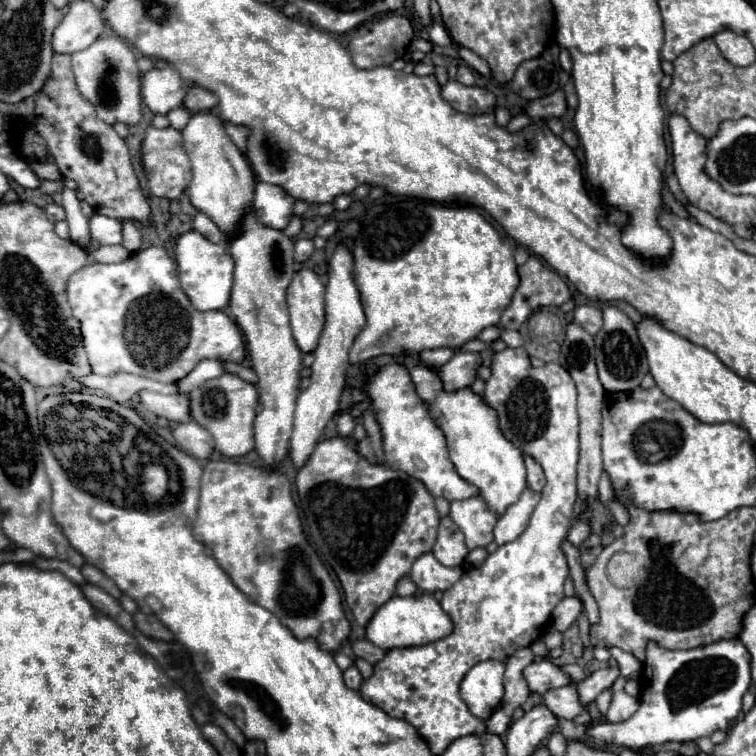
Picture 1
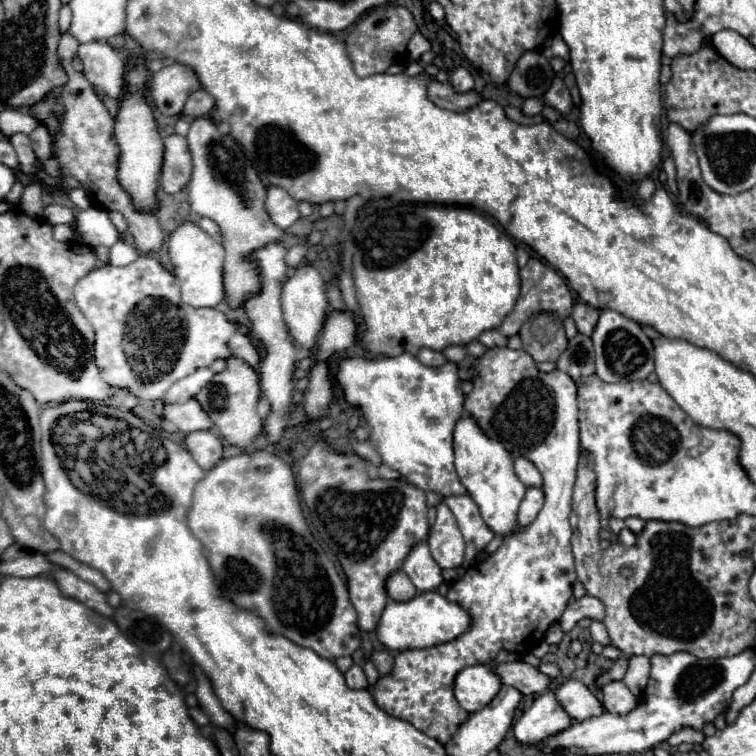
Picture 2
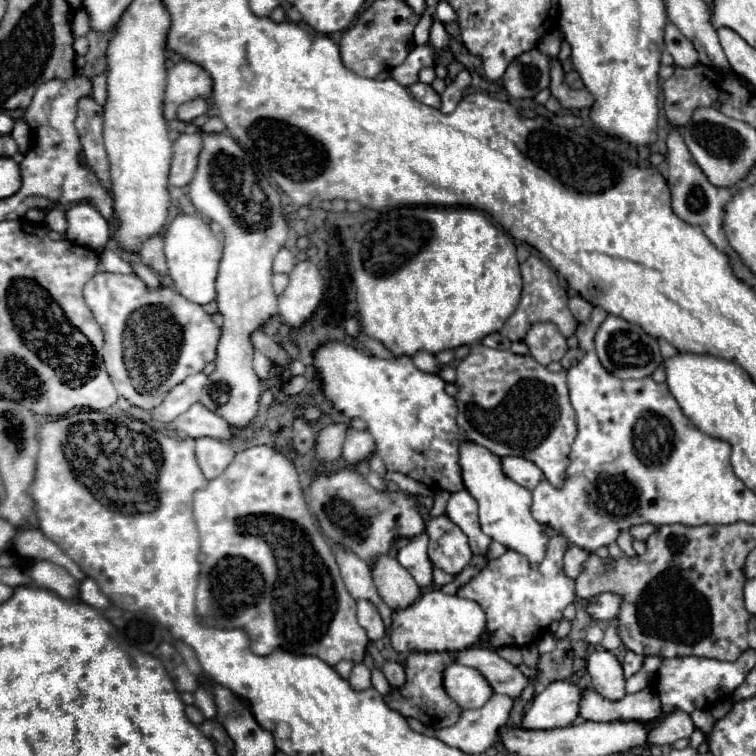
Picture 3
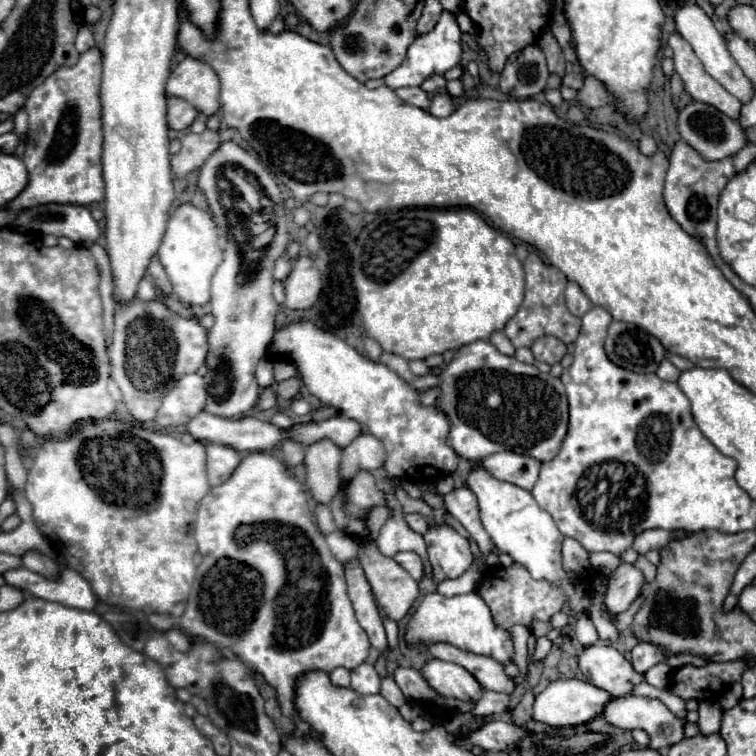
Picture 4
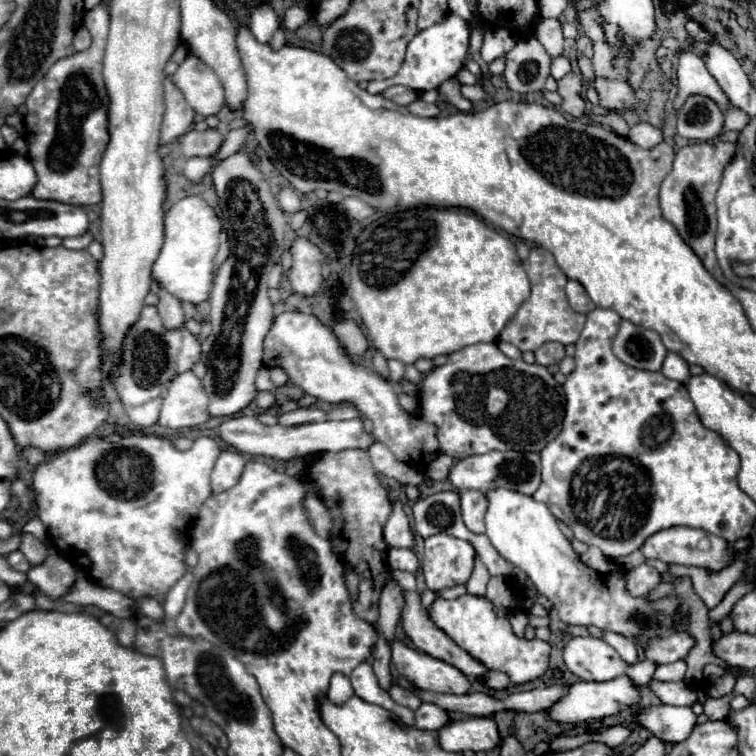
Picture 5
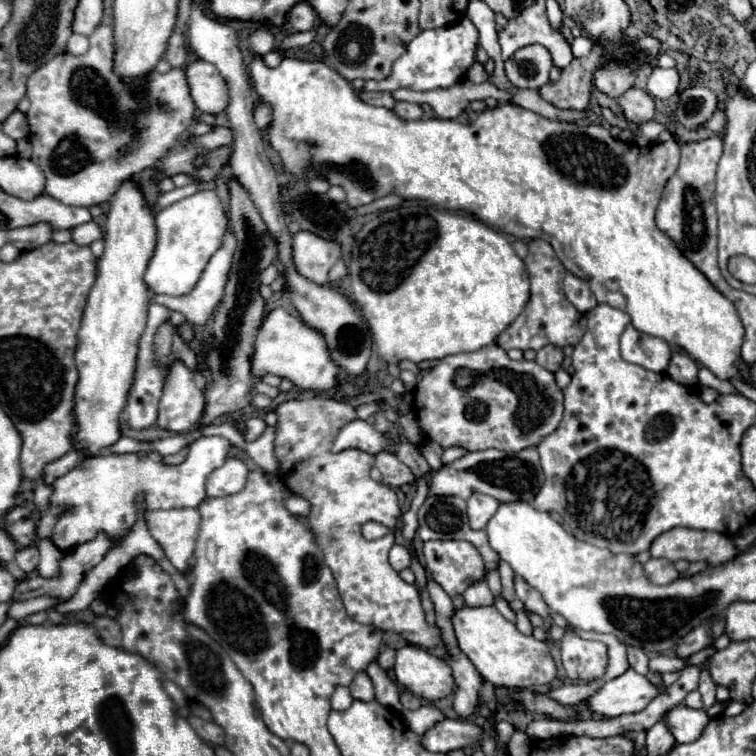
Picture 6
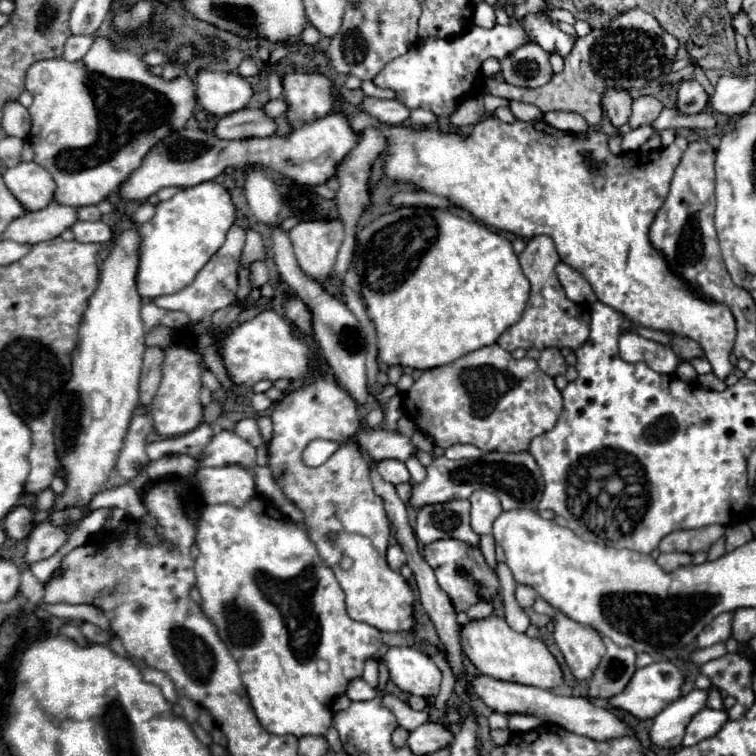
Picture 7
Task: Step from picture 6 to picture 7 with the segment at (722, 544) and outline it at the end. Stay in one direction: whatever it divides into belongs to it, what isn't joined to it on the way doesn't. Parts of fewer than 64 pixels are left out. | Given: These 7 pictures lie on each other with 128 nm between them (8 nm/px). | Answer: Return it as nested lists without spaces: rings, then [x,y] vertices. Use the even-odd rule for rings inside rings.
[[[712,524],[712,526],[704,526],[698,530],[680,530],[680,532],[672,532],[668,534],[662,542],[660,542],[660,552],[700,552],[700,550],[708,550],[720,536],[724,536],[726,526],[722,524]]]

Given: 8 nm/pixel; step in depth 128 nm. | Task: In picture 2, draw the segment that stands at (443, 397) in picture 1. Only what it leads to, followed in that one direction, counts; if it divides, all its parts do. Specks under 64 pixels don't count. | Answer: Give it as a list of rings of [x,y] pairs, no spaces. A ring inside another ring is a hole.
[[[464,416],[454,428],[454,454],[458,478],[478,504],[484,524],[494,534],[514,534],[518,530],[518,506],[526,494],[526,486],[520,484],[520,480],[516,480],[516,472],[512,472],[514,460],[510,452],[502,444],[496,444],[496,440],[488,440],[488,436],[484,436],[484,432]]]

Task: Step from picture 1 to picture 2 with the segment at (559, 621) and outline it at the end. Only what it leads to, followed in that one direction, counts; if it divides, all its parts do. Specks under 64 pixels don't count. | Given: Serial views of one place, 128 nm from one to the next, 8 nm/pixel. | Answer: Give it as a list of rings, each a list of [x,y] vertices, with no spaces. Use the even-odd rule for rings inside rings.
[[[584,596],[580,600],[574,600],[572,604],[568,604],[566,612],[560,618],[560,626],[564,632],[570,632],[574,628],[574,624],[582,618],[590,618],[590,620],[604,620],[606,610],[604,604],[594,598],[594,596]]]

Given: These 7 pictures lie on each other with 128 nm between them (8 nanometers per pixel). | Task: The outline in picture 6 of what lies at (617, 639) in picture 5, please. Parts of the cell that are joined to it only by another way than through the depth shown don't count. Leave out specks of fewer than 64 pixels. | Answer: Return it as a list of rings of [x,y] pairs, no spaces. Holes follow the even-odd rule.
[[[630,646],[628,648],[628,662],[640,674],[648,674],[650,672],[648,670],[648,656],[646,656],[646,652],[642,648],[632,648]]]

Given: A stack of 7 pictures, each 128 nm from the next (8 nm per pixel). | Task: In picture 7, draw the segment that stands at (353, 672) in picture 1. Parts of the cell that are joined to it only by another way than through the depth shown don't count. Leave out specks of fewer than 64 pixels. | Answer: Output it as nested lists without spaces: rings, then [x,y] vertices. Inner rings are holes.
[[[356,678],[348,684],[346,696],[350,700],[372,700],[376,696],[376,690],[370,684],[366,684],[362,678]]]

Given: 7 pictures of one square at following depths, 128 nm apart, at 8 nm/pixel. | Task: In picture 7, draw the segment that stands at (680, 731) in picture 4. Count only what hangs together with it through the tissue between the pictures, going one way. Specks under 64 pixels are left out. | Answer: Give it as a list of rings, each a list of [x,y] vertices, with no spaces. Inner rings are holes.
[[[704,708],[702,712],[698,712],[692,722],[686,728],[686,736],[682,746],[694,746],[700,740],[710,738],[710,732],[718,732],[728,720],[728,712],[726,710],[712,710],[712,708]]]

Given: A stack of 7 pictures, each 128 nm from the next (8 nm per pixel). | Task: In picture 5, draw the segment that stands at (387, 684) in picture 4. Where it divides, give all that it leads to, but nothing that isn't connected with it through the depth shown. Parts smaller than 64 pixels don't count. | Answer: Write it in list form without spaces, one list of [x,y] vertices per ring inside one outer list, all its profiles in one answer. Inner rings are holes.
[[[394,684],[394,686],[388,690],[388,694],[390,694],[390,698],[392,698],[394,702],[398,702],[398,704],[402,704],[402,706],[408,706],[410,710],[416,710],[416,708],[422,704],[422,700],[420,700],[412,690],[406,690],[406,688],[398,686],[398,684]]]

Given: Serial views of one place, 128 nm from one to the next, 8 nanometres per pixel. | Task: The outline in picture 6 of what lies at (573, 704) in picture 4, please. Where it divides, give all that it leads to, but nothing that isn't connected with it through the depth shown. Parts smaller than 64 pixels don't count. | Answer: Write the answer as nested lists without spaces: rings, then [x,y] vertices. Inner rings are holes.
[[[630,668],[624,672],[624,676],[618,676],[616,680],[604,684],[586,704],[590,710],[612,718],[644,710],[658,694],[660,688],[656,684]]]

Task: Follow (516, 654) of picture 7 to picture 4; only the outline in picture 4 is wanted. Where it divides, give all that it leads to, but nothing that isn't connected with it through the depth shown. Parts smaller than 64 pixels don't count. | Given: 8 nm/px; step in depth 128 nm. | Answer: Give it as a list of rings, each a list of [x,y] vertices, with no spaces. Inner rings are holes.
[[[438,592],[426,594],[418,610],[414,612],[412,620],[408,622],[408,632],[406,640],[410,644],[434,644],[434,642],[448,642],[456,648],[462,648],[466,652],[482,654],[482,656],[492,656],[496,662],[502,666],[510,664],[514,658],[514,646],[512,646],[512,636],[508,630],[500,628],[492,620],[492,612],[486,606],[486,602],[480,598],[478,592],[468,592],[460,596],[446,598]],[[544,636],[544,638],[538,638],[538,640],[536,640],[536,650],[534,650],[534,654],[532,654],[532,662],[542,662],[542,660],[548,656],[550,646],[552,646],[552,642],[550,642],[546,636]]]

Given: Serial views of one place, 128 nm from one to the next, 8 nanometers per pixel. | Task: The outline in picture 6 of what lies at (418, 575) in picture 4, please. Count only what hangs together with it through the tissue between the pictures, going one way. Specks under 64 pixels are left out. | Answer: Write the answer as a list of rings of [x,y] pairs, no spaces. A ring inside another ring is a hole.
[[[394,544],[392,546],[392,550],[390,550],[390,564],[392,564],[392,568],[396,572],[408,568],[410,566],[410,560],[412,558],[410,558],[410,552],[408,552],[406,546],[400,546],[400,544]]]

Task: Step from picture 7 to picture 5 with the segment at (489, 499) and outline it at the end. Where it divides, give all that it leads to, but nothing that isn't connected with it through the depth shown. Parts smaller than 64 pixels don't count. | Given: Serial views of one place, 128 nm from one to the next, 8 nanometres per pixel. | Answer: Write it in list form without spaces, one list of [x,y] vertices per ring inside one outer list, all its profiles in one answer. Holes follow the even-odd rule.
[[[462,492],[462,516],[468,530],[482,534],[484,532],[484,514],[488,510],[488,500],[482,492]]]

